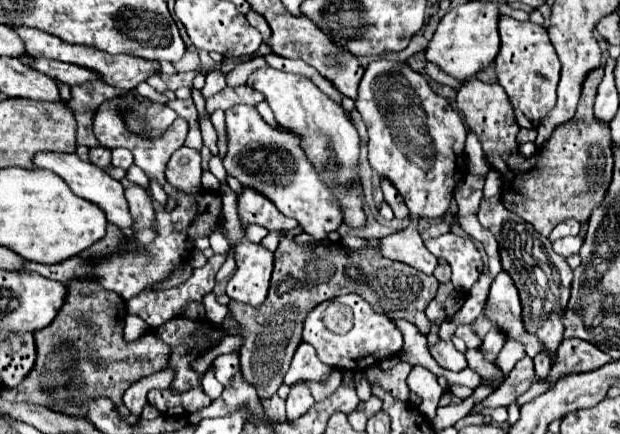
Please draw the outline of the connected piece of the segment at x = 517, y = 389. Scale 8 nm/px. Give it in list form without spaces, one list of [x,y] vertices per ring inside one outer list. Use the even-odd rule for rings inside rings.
[[[529,356],[523,357],[521,361],[517,361],[517,365],[513,367],[513,371],[509,373],[509,377],[503,381],[503,385],[493,391],[485,401],[477,403],[469,415],[477,415],[483,409],[491,409],[491,407],[507,407],[511,405],[519,395],[523,395],[531,385],[535,383],[535,371],[533,371],[533,360]]]

